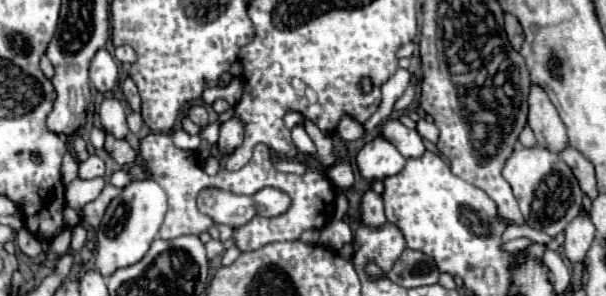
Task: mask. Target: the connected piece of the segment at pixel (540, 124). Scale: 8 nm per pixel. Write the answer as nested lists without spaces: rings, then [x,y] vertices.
[[[532,85],[528,93],[528,125],[532,127],[538,145],[560,153],[568,143],[566,127],[540,85]]]

